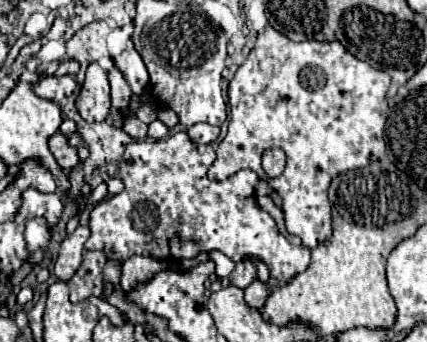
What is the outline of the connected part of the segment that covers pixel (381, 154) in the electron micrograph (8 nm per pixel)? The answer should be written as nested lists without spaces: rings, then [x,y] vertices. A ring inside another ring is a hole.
[[[266,25],[264,33],[258,33],[252,51],[238,67],[234,79],[228,85],[232,117],[226,137],[216,147],[216,161],[208,169],[208,177],[224,181],[240,169],[256,171],[258,177],[268,181],[272,189],[282,197],[282,211],[288,233],[298,235],[306,247],[314,249],[318,243],[332,235],[330,203],[326,195],[332,177],[346,169],[358,169],[386,159],[386,141],[382,129],[388,119],[388,85],[390,75],[386,71],[358,61],[352,53],[346,51],[340,41],[296,43],[278,33],[274,27]],[[270,147],[280,147],[286,153],[286,169],[274,179],[267,179],[261,167],[264,149]]]

